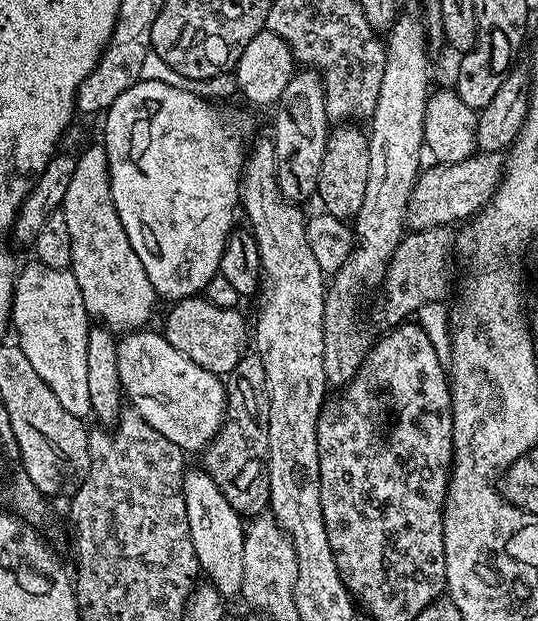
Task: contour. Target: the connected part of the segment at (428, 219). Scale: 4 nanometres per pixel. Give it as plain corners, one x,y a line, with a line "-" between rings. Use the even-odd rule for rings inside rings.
478,151
464,161
427,166
414,182
414,192
408,201
406,221
410,231
433,227
450,227
463,219
469,221
483,211
498,192
504,176
503,152
-
427,170
427,171
426,171

